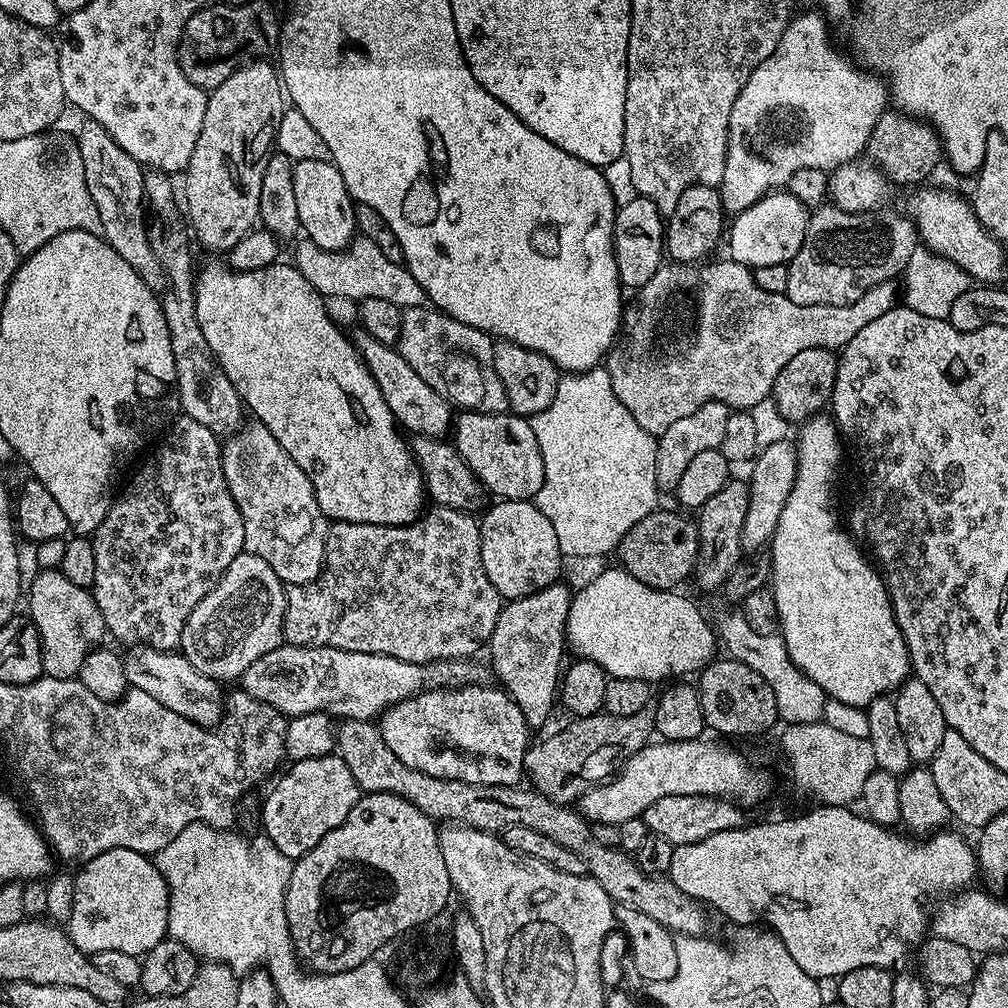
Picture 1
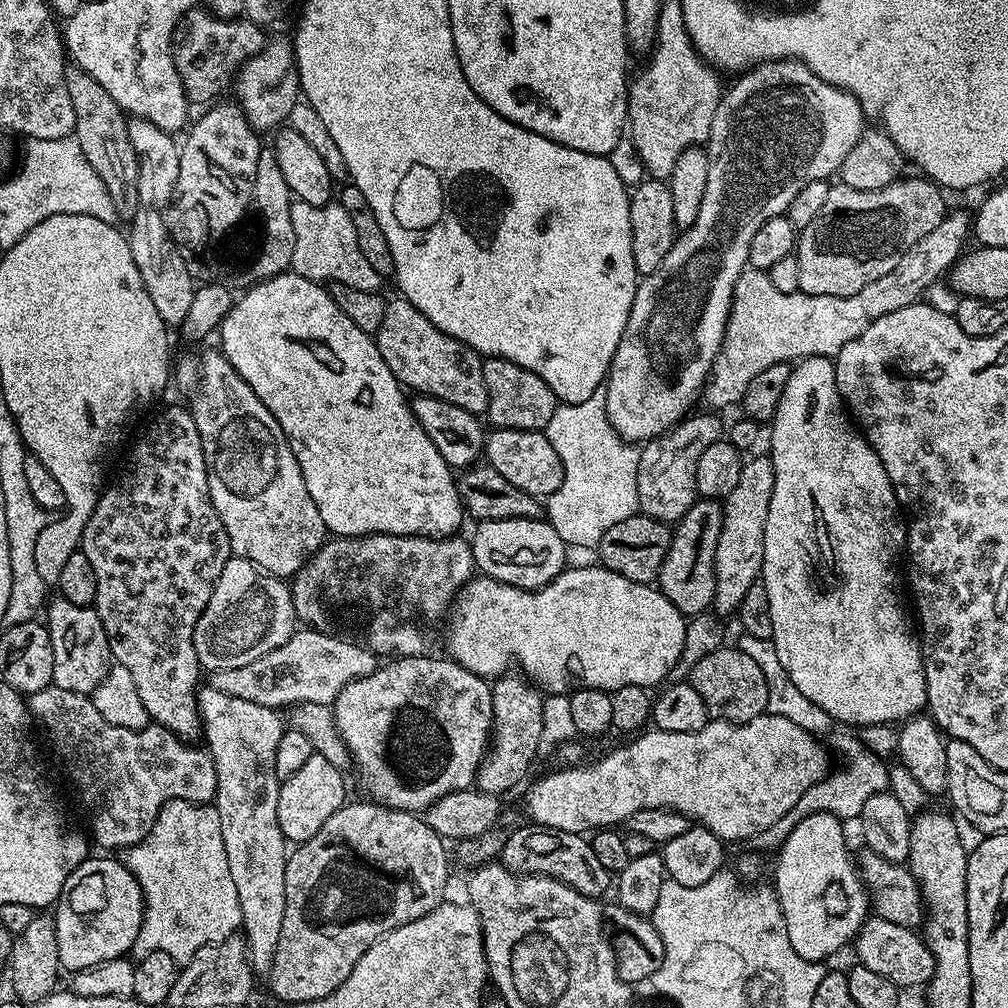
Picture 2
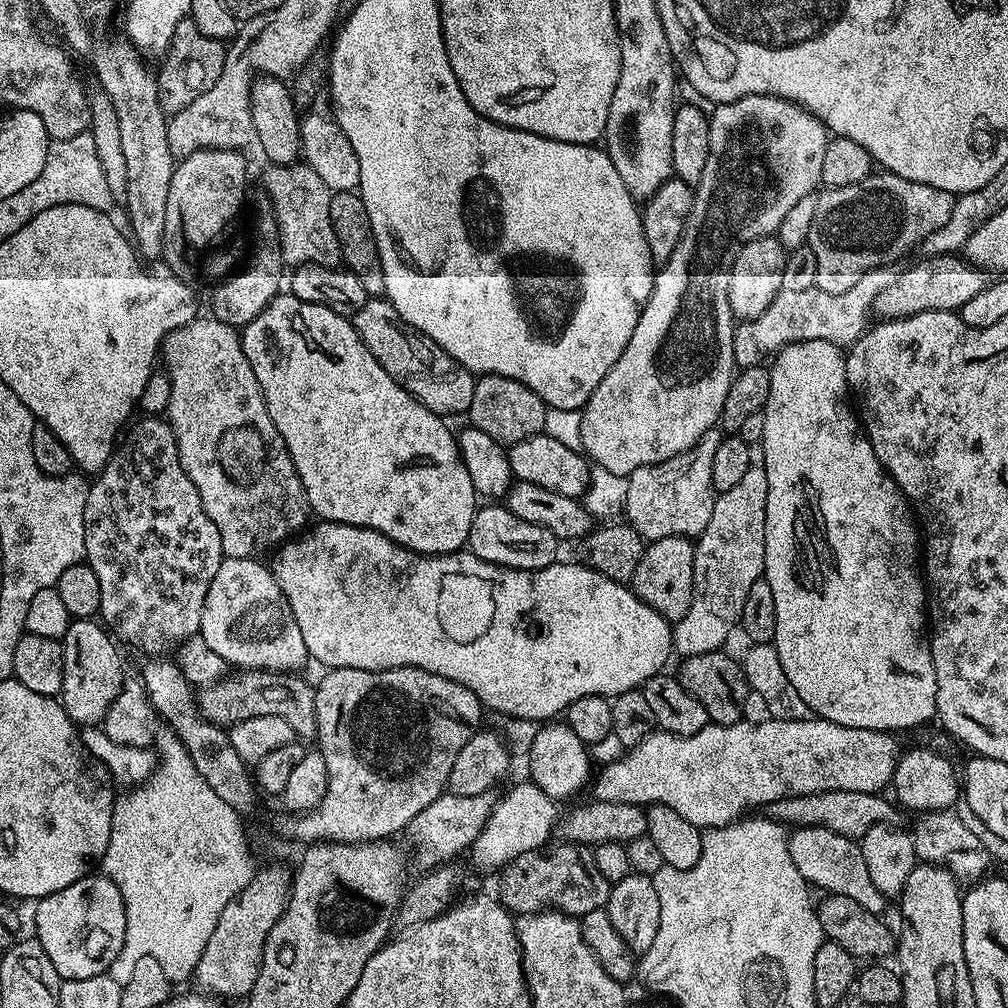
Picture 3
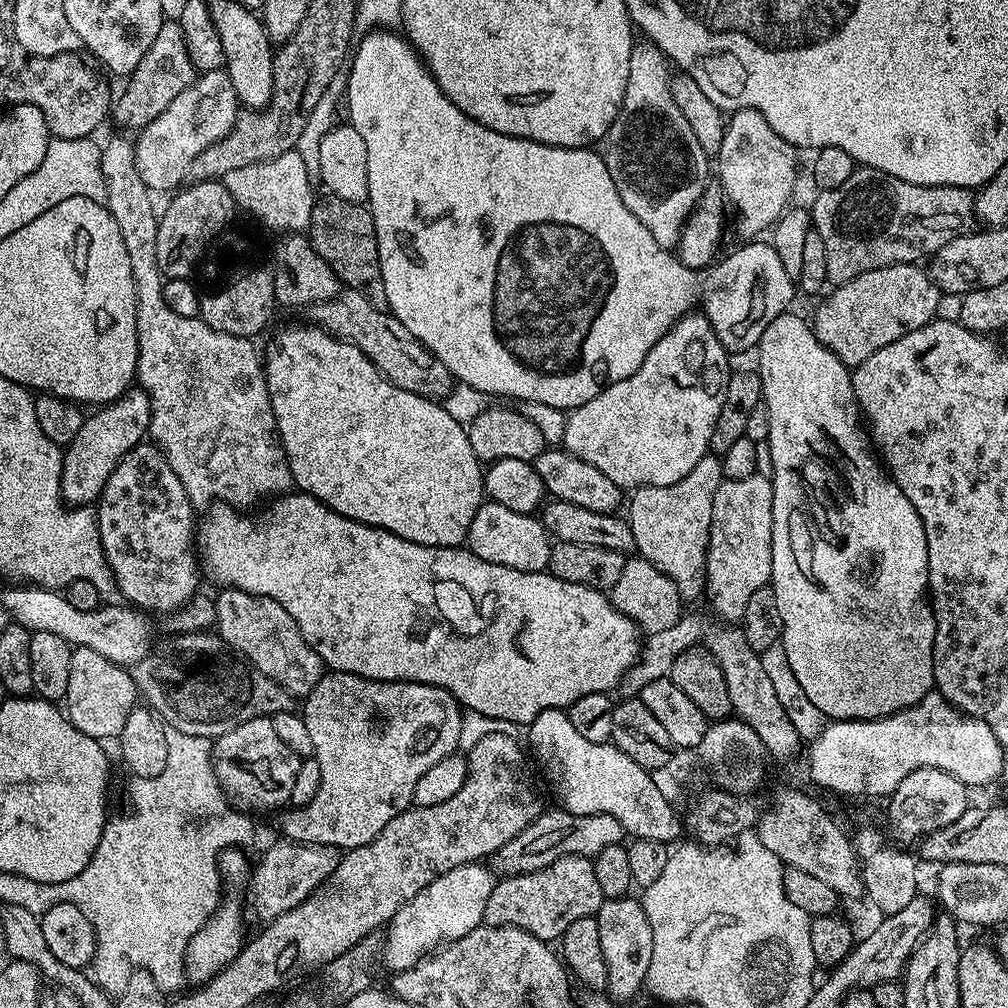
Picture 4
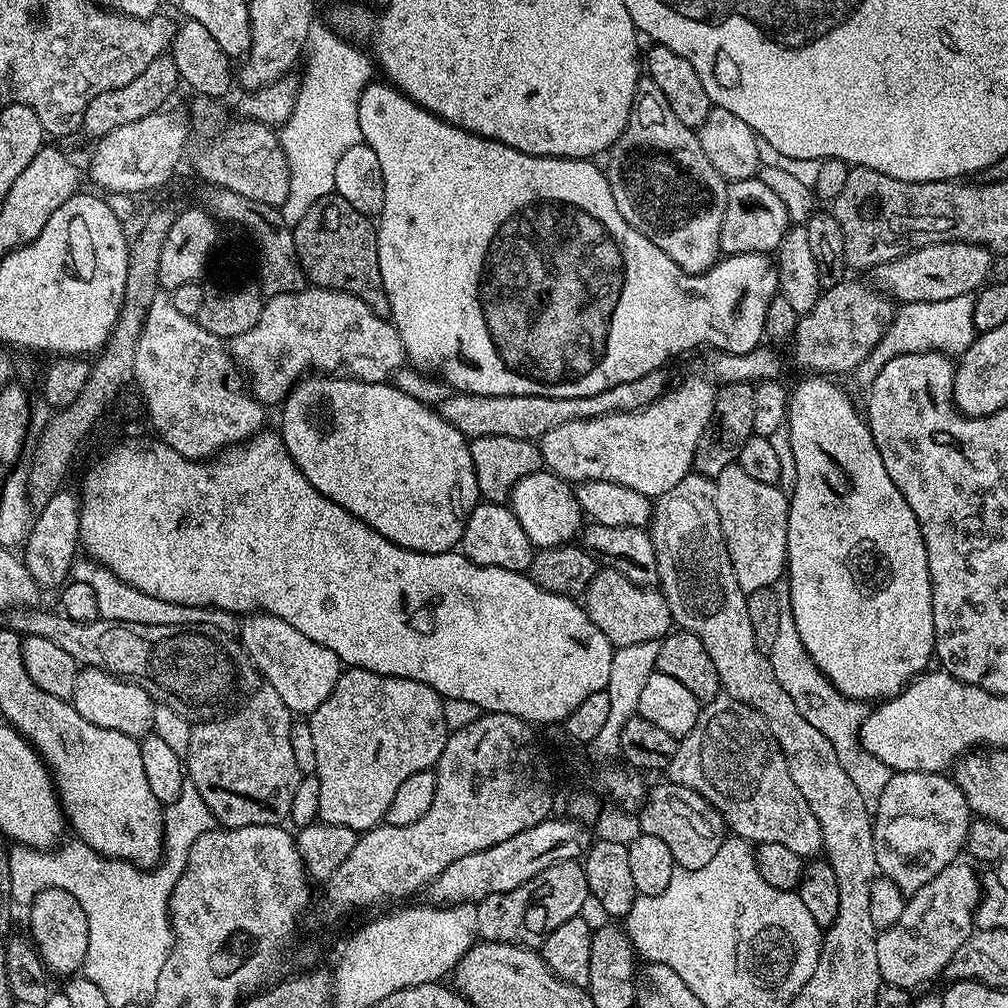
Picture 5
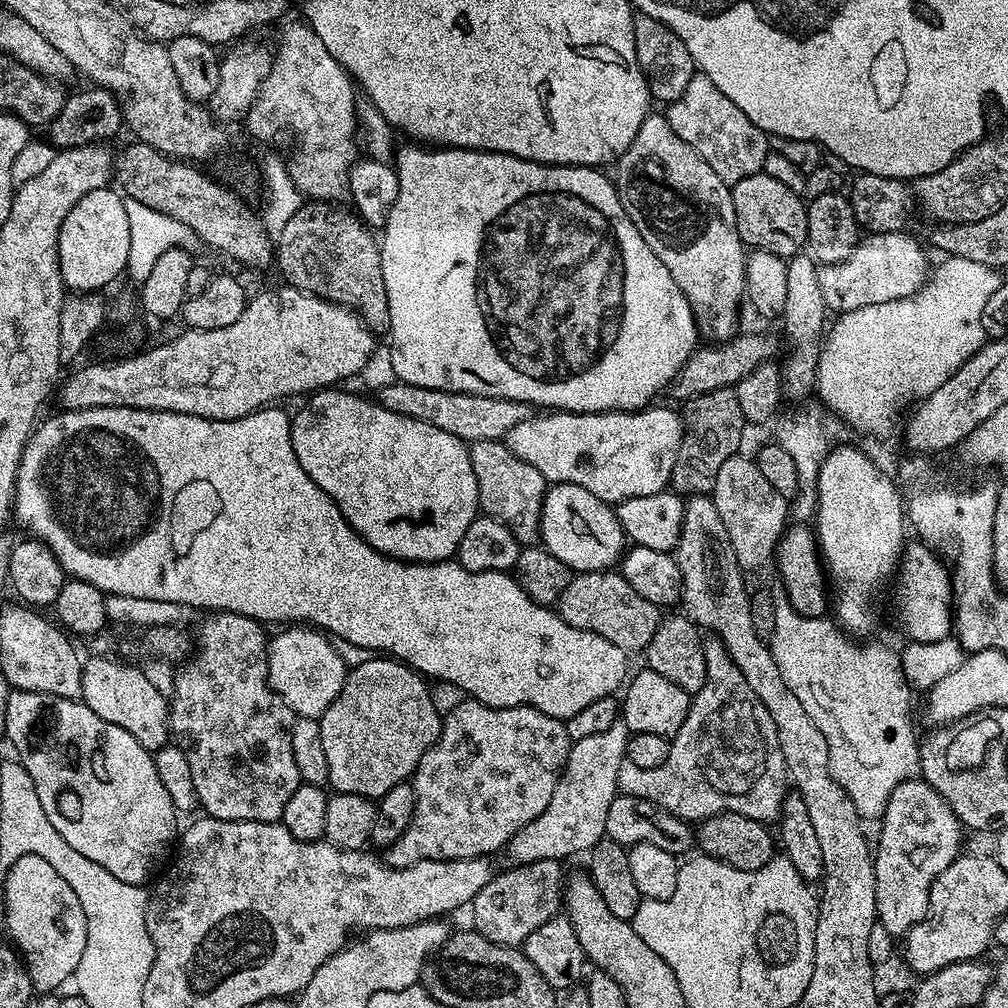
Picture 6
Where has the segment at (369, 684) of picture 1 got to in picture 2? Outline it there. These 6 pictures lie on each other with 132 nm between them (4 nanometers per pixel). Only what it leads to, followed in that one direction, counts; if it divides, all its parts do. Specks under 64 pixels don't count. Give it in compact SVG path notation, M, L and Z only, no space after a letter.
M297 630L282 646L270 650L270 654L254 658L254 662L246 662L246 666L234 666L234 670L211 673L210 686L222 690L222 694L246 698L246 702L258 702L258 706L277 710L288 710L302 702L331 705L346 685L378 667L378 657L363 643L351 644L326 633L324 630Z

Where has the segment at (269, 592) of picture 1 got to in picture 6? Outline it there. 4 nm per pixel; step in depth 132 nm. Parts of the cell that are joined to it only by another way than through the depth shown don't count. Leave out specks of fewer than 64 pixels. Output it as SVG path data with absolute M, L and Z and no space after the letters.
M288 626L277 632L280 633L273 635L268 641L268 681L297 716L319 718L328 709L330 702L338 698L349 669L339 656L337 645L323 631L312 626Z

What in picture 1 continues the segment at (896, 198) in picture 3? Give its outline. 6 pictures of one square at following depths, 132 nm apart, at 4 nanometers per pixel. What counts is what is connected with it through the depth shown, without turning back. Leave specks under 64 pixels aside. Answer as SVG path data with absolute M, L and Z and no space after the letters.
M831 202L815 209L808 218L808 229L802 242L802 250L798 250L798 254L788 264L786 294L790 302L798 306L842 306L858 302L858 298L862 298L866 290L882 282L895 281L906 268L911 252L918 245L918 237L915 223L903 211L884 211L847 212Z

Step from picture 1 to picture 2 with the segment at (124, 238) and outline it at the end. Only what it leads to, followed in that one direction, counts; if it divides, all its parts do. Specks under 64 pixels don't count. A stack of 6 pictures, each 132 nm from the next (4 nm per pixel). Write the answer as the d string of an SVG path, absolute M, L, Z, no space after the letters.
M72 66L65 71L66 90L70 90L70 102L74 106L74 138L86 156L86 162L94 168L94 174L102 180L102 186L110 192L110 199L116 207L117 217L124 222L131 221L136 212L136 183L138 182L138 166L134 148L128 138L126 113L116 105L90 78L90 74Z

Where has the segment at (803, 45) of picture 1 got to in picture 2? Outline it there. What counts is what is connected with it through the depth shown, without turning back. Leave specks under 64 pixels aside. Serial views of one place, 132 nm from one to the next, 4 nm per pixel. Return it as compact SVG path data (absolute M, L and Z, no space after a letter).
M765 60L757 64L755 68L745 71L737 80L740 81L729 92L727 89L721 95L718 110L714 110L714 122L710 122L710 134L706 145L710 174L706 178L706 195L702 197L702 207L698 210L698 218L694 218L694 226L683 229L677 235L675 242L670 246L670 254L662 258L662 266L658 266L654 274L643 277L637 283L634 302L630 306L630 318L618 342L618 350L614 350L612 365L608 368L608 378L602 388L606 402L606 414L610 422L616 433L629 442L647 442L655 440L657 436L663 436L666 432L671 432L695 409L692 407L695 406L696 400L698 404L701 399L704 385L708 383L708 375L712 373L712 364L716 360L718 350L722 346L722 338L726 334L726 322L732 313L734 282L738 282L738 274L742 274L744 269L749 267L748 255L750 254L750 242L754 242L754 234L758 234L758 230L762 230L762 226L766 226L770 218L785 215L790 202L794 202L802 186L807 186L809 182L835 177L839 173L842 162L846 162L846 154L850 154L854 142L858 142L858 138L866 127L866 117L862 106L854 99L852 93L847 88L839 88L818 78L818 74L814 74L814 70L810 70L800 60Z

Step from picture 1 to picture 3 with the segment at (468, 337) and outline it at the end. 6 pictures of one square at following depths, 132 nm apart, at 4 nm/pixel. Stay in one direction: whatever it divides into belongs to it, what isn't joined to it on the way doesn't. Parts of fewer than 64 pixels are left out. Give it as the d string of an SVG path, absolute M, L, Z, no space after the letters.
M387 298L368 299L362 310L356 313L354 323L362 342L366 342L366 350L370 350L374 358L378 358L382 370L386 370L386 374L390 374L390 378L394 378L394 382L398 382L398 386L406 389L414 399L422 402L422 406L426 406L434 414L445 418L463 417L467 413L470 402L474 402L477 377L470 370L466 370L466 366L450 358L450 354L446 354L446 350L442 350L438 342L434 342L429 336L416 331L414 326L410 326L410 322L406 322L402 314L394 310L394 306Z

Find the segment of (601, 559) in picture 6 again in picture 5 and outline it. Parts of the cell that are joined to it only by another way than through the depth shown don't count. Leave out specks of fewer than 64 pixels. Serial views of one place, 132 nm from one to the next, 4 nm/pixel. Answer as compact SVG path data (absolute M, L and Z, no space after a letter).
M547 470L526 474L526 478L519 480L512 491L510 507L518 522L522 522L526 538L530 538L537 549L573 543L579 537L586 520L578 506L573 485Z

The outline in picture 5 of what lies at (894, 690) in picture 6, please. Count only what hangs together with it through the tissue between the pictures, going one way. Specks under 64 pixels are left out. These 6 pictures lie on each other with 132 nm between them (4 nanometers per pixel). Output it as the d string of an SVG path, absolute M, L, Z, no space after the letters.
M781 611L778 618L778 635L774 637L774 646L766 655L774 666L774 678L778 678L778 682L782 682L782 690L786 690L790 698L794 698L794 706L802 710L802 718L806 718L806 722L816 724L818 730L826 734L830 746L834 746L834 754L838 754L838 762L842 762L842 770L846 770L846 774L850 774L850 782L858 786L858 794L862 794L868 805L875 805L882 790L886 790L886 782L893 771L860 746L860 726L866 715L865 705L859 700L843 696L818 670L806 646L802 646L802 638L798 638L791 611Z

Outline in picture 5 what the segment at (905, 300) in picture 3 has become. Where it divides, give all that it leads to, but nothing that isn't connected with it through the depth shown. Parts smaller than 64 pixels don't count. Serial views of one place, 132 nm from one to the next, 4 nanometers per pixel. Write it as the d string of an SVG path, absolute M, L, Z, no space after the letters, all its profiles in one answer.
M845 278L840 283L823 289L820 301L803 313L792 331L792 360L809 373L839 377L839 372L855 373L860 364L878 346L894 315L894 304L871 283L859 284Z

